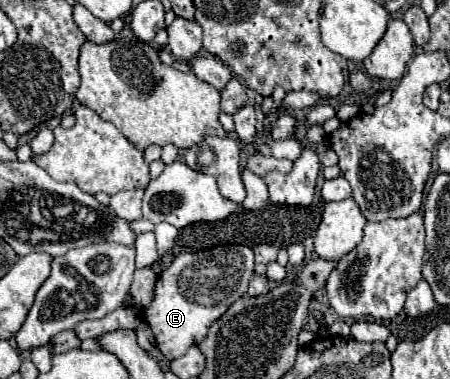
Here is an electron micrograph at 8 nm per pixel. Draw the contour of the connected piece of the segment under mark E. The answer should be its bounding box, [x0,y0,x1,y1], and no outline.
[143,245,255,359]

